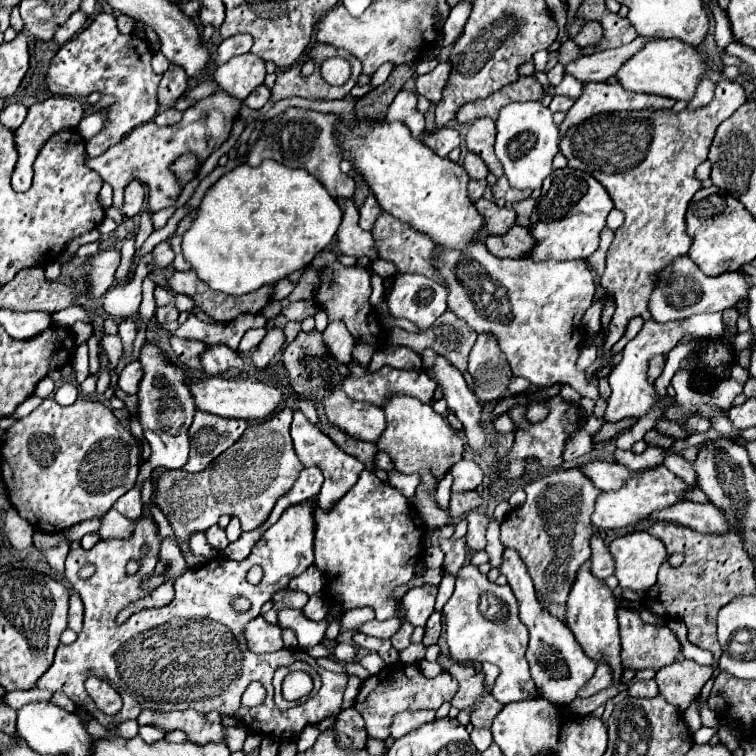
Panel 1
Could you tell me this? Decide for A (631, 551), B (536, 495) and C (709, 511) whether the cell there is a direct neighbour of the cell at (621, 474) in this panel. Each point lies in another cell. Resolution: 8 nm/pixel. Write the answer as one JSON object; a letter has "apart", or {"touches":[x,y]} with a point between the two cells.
{"A":"apart","B":{"touches":[588,479]},"C":"apart"}

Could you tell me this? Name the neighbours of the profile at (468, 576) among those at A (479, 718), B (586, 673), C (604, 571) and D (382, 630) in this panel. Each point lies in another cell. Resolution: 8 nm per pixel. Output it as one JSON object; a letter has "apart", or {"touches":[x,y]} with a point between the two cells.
{"A":{"touches":[456,661]},"B":{"touches":[528,639]},"C":"apart","D":"apart"}

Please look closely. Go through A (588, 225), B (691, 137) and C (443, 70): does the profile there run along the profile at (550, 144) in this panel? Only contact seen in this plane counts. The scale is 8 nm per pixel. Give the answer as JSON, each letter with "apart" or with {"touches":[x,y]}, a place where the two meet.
{"A":{"touches":[544,179]},"B":{"touches":[558,143]},"C":"apart"}

